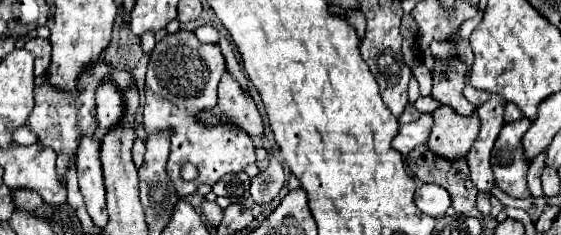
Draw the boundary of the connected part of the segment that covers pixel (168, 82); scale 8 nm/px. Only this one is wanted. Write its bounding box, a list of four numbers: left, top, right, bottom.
[143,29,255,197]

